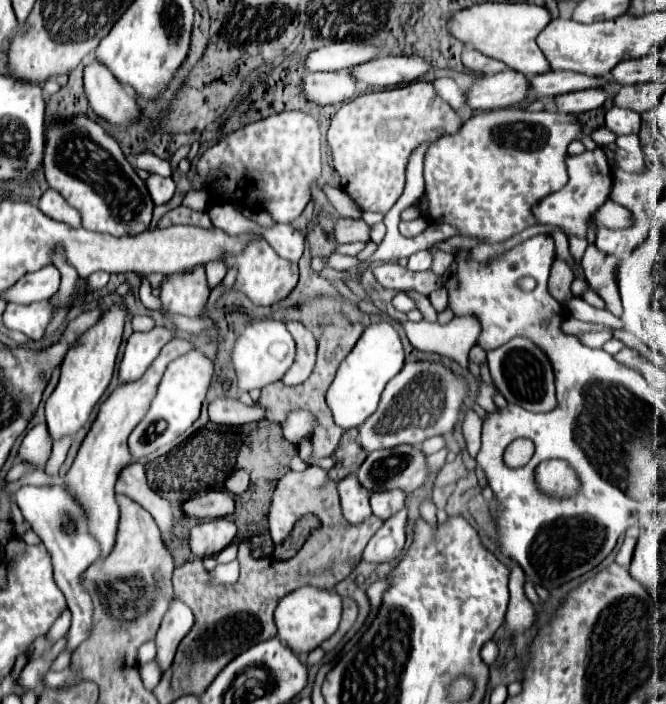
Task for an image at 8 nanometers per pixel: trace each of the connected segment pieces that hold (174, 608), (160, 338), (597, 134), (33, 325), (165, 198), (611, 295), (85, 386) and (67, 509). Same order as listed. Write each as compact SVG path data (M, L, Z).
M176 595L170 601L170 607L164 615L164 621L160 625L160 631L156 635L156 643L158 643L158 663L162 669L168 669L174 653L180 645L180 641L188 635L188 631L194 625L194 613L190 611L188 605L184 605Z
M154 327L152 331L146 333L132 333L118 367L120 383L138 381L170 339L172 333L162 327Z
M600 127L600 129L596 129L596 131L592 133L592 139L594 139L600 147L606 147L606 145L610 145L610 143L616 141L616 135L614 135L612 131L608 131L606 127Z
M38 301L30 305L8 303L2 321L4 321L4 327L10 331L22 331L30 339L42 339L50 313L52 309L48 307L48 301Z
M150 175L146 185L148 185L148 191L152 193L150 197L152 197L154 205L168 203L174 195L174 189L176 189L172 177L160 177L160 175Z
M588 245L584 259L582 259L582 267L584 267L588 285L604 299L606 309L612 315L620 317L622 307L620 307L620 295L616 291L616 279L614 279L616 263L618 263L616 257L600 253L594 245Z
M114 305L104 313L104 319L80 343L68 351L60 365L60 381L54 389L54 393L48 397L44 409L46 409L46 423L48 423L48 433L52 443L60 441L62 437L74 437L78 429L84 427L88 421L94 405L100 401L104 395L112 373L114 373L114 363L116 363L116 353L120 347L122 339L122 329L124 329L124 319L126 319L126 307L124 305Z
M22 485L16 491L16 503L24 515L24 519L32 525L34 533L42 539L44 547L48 549L54 565L54 581L58 589L64 593L68 607L72 611L72 627L70 627L70 639L68 647L74 651L82 641L86 641L92 635L92 597L88 589L82 585L82 573L96 561L96 555L100 555L100 547L96 547L96 541L92 535L88 535L88 529L84 525L84 515L80 515L80 507L76 507L76 501L64 491L60 485L46 485L46 487L34 487L34 485Z

